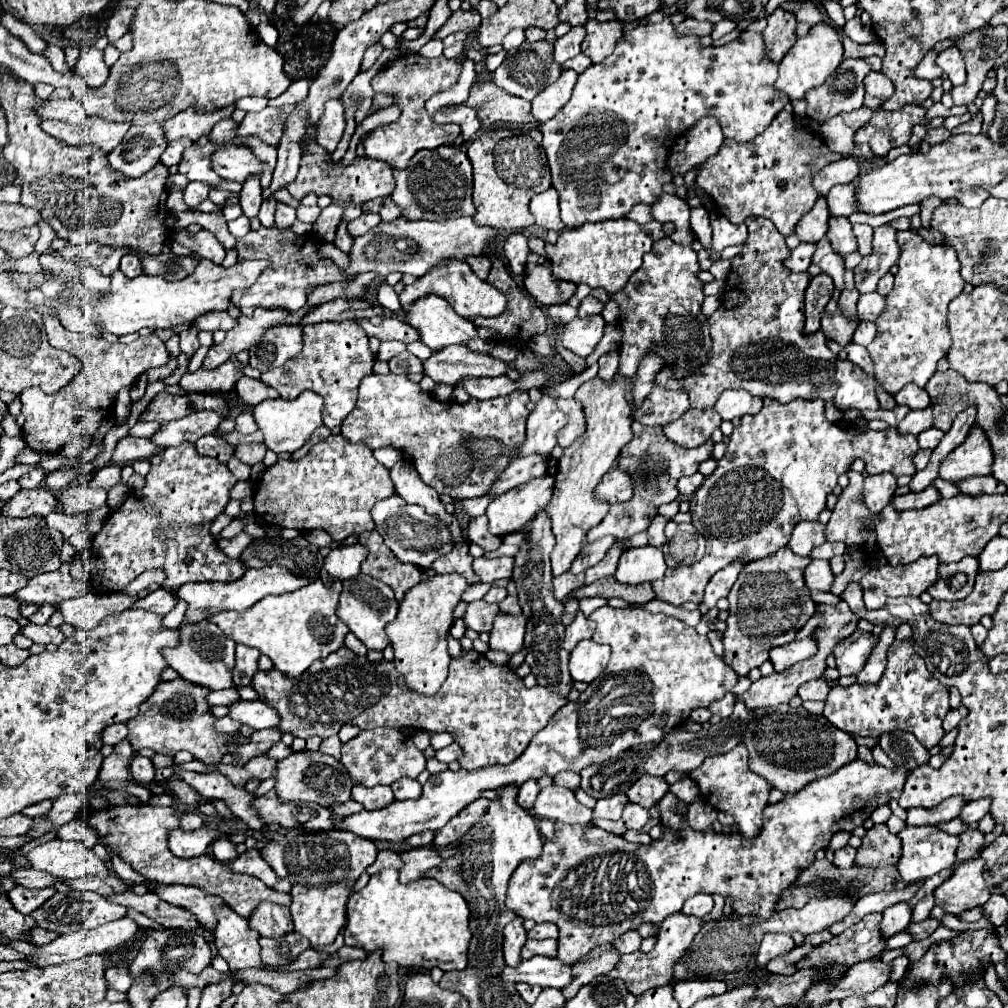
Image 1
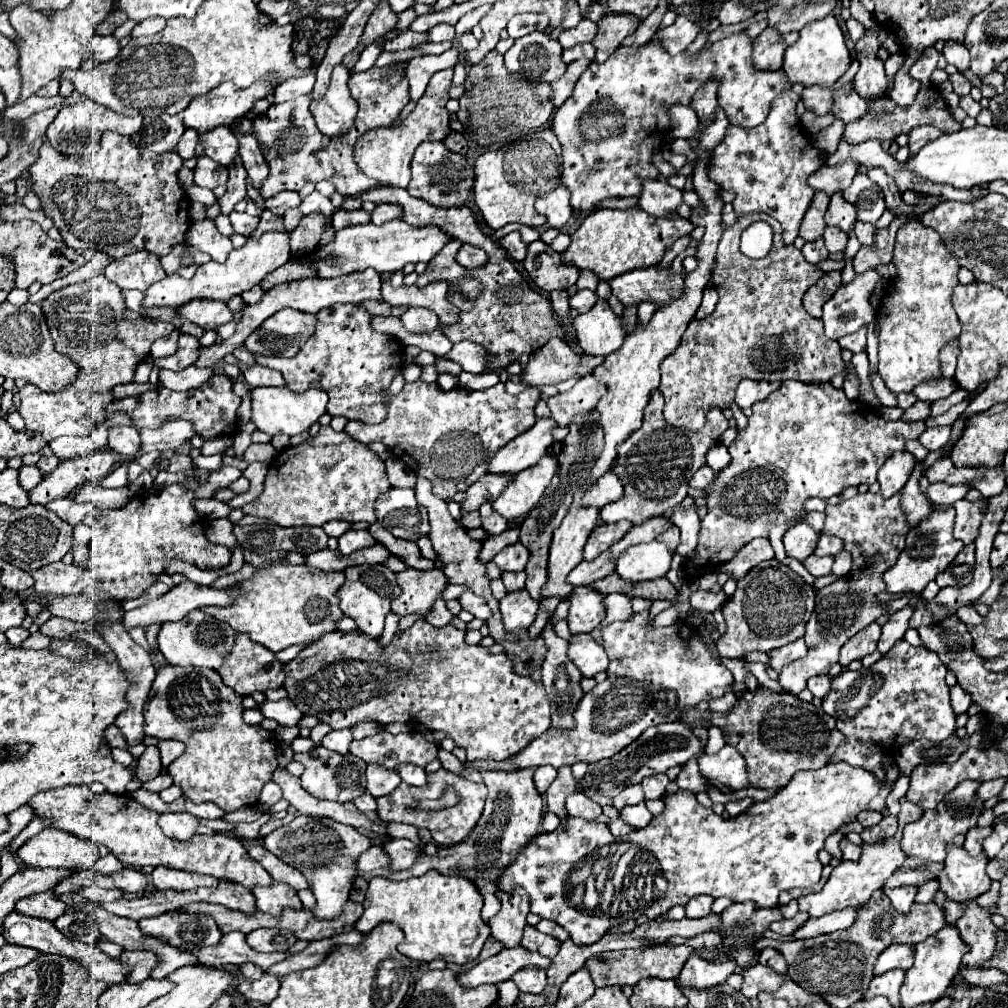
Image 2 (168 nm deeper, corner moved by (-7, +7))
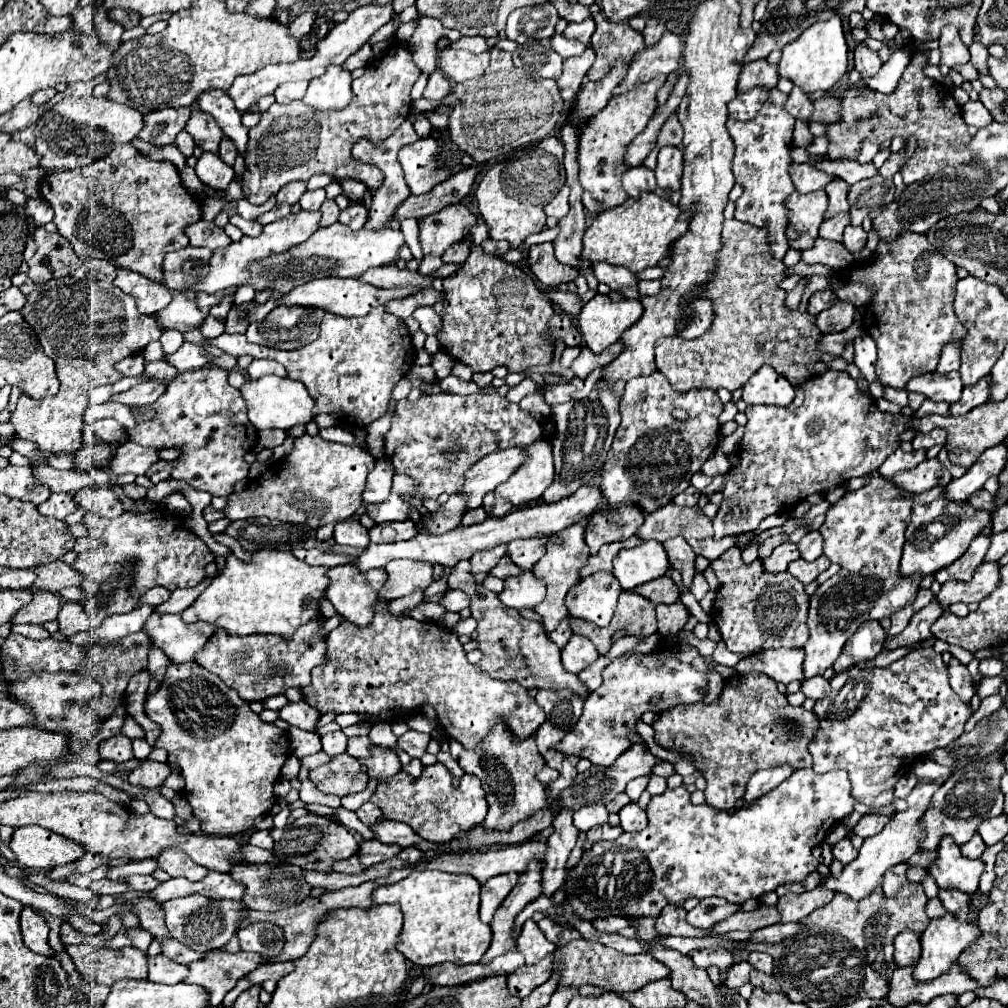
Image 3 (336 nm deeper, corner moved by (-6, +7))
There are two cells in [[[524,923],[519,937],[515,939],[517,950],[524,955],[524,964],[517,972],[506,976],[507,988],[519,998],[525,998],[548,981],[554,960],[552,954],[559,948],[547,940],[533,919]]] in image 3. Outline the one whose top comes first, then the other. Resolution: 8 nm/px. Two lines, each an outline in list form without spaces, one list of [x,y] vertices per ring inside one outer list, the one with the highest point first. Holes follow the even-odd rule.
[[[533,919],[524,922],[522,931],[516,940],[517,950],[524,955],[524,964],[535,965],[547,955],[553,954],[559,947],[543,935],[541,928]]]
[[[549,954],[535,965],[523,964],[521,968],[517,969],[517,972],[506,976],[507,988],[510,993],[519,998],[530,995],[534,989],[548,981],[550,973],[552,973],[553,960],[554,955]]]

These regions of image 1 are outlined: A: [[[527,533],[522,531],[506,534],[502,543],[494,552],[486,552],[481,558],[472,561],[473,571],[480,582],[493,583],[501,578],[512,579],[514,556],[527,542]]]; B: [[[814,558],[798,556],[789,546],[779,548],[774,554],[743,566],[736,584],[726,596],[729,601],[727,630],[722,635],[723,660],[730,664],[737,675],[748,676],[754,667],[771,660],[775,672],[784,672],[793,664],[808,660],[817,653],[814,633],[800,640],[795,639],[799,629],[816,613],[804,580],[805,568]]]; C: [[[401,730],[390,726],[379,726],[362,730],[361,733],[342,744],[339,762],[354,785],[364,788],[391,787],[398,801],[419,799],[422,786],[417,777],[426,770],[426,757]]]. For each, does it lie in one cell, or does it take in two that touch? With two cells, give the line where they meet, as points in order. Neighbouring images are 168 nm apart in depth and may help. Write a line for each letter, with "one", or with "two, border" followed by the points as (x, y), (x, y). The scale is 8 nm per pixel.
A: two, border (484, 556), (499, 556), (513, 557)
B: two, border (794, 639), (773, 647), (767, 654), (768, 659)
C: two, border (415, 779), (406, 776), (400, 777), (389, 786)

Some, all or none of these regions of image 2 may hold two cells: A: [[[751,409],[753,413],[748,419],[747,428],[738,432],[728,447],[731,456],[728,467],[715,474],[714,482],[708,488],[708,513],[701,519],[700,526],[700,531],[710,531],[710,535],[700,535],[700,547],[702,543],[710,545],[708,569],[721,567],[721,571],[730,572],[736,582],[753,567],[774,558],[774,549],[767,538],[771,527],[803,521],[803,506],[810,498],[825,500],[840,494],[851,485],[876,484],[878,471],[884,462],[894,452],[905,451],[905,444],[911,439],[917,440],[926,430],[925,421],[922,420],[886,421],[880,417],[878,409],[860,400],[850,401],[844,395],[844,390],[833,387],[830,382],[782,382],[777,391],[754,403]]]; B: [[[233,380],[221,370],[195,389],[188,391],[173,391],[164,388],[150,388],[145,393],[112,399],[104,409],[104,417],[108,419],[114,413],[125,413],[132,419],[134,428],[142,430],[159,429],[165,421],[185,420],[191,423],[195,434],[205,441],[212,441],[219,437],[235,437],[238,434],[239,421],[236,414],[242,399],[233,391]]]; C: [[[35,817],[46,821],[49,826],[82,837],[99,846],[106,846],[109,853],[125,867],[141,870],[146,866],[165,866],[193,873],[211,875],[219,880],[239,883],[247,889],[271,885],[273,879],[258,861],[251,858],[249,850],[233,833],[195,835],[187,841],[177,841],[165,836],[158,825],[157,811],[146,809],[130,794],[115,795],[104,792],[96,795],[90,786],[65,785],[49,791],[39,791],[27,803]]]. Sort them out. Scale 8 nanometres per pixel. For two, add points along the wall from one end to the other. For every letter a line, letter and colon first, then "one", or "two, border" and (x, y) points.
A: two, border (766, 537), (757, 536), (749, 540), (729, 560), (724, 561), (719, 566)
B: one
C: one

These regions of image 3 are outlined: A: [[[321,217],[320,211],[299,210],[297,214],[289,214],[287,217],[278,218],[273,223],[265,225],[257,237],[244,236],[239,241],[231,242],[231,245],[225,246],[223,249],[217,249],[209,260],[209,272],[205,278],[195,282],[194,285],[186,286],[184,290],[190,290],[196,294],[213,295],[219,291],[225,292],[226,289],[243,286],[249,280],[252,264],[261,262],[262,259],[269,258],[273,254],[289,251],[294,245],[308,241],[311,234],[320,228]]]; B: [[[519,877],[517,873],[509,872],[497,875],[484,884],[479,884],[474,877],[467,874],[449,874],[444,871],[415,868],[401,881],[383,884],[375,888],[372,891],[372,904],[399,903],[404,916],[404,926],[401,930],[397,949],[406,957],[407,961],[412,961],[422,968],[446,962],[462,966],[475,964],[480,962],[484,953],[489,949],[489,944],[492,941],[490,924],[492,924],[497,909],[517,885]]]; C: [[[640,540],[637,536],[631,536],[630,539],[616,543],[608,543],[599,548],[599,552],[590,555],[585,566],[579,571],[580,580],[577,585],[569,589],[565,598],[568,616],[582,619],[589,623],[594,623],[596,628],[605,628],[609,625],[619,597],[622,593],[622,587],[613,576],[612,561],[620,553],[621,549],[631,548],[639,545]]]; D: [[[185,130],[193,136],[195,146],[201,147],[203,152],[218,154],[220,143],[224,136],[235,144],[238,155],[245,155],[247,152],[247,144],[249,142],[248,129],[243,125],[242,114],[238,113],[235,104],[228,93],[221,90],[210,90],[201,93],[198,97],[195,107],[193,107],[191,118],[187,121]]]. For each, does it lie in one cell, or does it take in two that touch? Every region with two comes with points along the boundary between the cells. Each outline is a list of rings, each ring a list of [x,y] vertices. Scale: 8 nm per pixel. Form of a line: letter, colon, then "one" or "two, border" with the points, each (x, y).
A: one
B: two, border (480, 884), (479, 918), (482, 922), (489, 925)
C: two, border (611, 574), (599, 571), (580, 578)
D: two, border (195, 107), (205, 110), (213, 118), (224, 135)

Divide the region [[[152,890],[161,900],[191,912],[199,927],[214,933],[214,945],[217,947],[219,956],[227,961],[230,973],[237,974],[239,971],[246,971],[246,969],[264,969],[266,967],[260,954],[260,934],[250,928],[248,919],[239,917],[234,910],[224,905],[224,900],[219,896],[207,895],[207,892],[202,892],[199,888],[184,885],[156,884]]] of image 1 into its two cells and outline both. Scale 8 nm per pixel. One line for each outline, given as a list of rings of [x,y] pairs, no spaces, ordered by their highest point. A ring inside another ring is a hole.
[[[158,885],[152,889],[169,904],[185,908],[191,912],[199,927],[214,933],[217,927],[216,909],[224,906],[224,900],[219,896],[207,895],[199,888],[184,885]]]
[[[227,905],[216,909],[216,918],[214,945],[219,956],[227,961],[230,973],[264,969],[266,964],[260,954],[260,934],[250,928],[248,919],[239,917]]]

